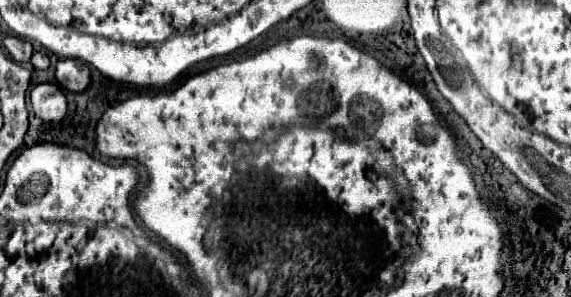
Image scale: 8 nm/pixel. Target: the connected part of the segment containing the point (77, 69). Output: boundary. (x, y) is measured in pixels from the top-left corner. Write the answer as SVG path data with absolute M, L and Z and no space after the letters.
M61 59L57 63L55 77L57 77L61 87L75 91L75 93L87 89L87 85L91 83L89 67L83 61L77 61L77 59Z

